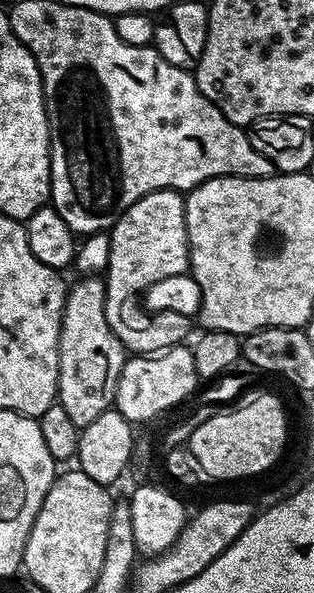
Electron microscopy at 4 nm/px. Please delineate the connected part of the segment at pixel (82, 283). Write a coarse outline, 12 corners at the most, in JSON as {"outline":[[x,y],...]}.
{"outline":[[107,287],[67,291],[57,404],[81,427],[115,404],[125,350]]}

